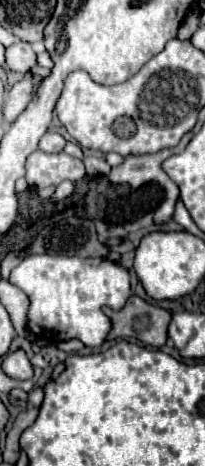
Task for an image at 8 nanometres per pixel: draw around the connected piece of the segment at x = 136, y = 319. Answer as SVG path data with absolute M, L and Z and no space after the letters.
M132 295L118 311L110 311L106 307L106 315L112 319L108 339L138 339L156 349L166 343L166 329L172 317L168 309L160 309L138 295Z

